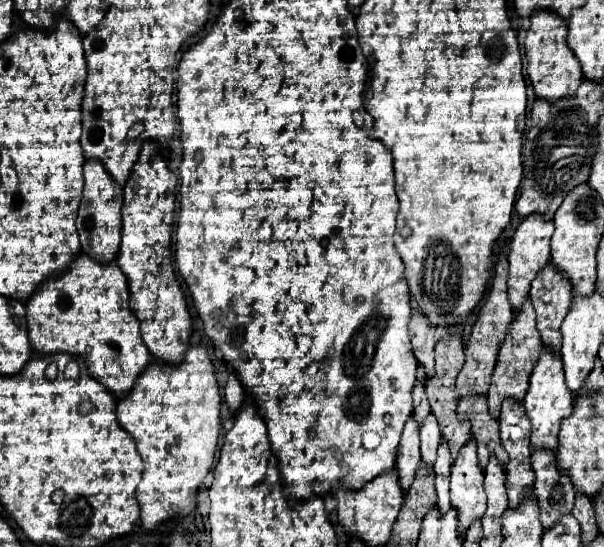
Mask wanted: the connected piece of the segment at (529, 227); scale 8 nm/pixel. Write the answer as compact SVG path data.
M529 215L529 219L525 219L513 239L511 239L511 245L509 245L509 301L513 305L513 311L521 311L525 299L529 297L529 289L531 289L531 283L533 279L537 277L537 273L549 263L551 255L549 255L549 241L551 241L551 235L553 235L553 223L551 221L545 221L541 219L541 215Z

